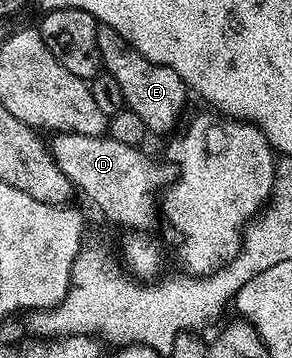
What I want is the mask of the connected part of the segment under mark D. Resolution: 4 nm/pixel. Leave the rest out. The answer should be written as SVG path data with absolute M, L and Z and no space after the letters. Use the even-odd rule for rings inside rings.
M56 133L49 138L48 146L56 164L59 165L64 175L68 177L79 194L83 193L104 216L110 221L115 221L118 225L128 225L134 231L146 231L146 228L156 217L156 197L150 192L161 186L162 173L142 154L141 148L133 149L125 143L116 143L108 135L93 137L92 135L76 135L75 133Z

